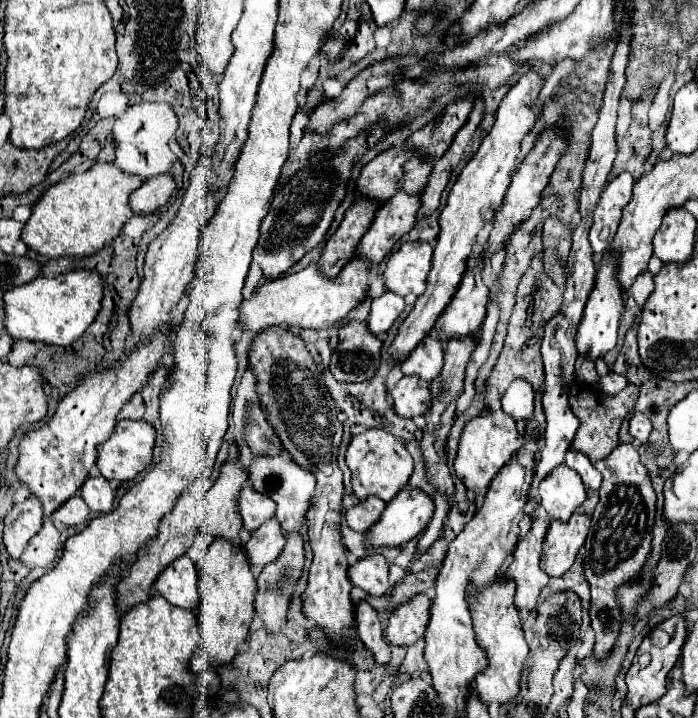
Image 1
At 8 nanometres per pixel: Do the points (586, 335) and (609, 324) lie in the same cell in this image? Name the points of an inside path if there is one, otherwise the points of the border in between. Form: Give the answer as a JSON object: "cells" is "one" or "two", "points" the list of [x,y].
{"cells":"one","points":[[604,339],[613,326]]}

